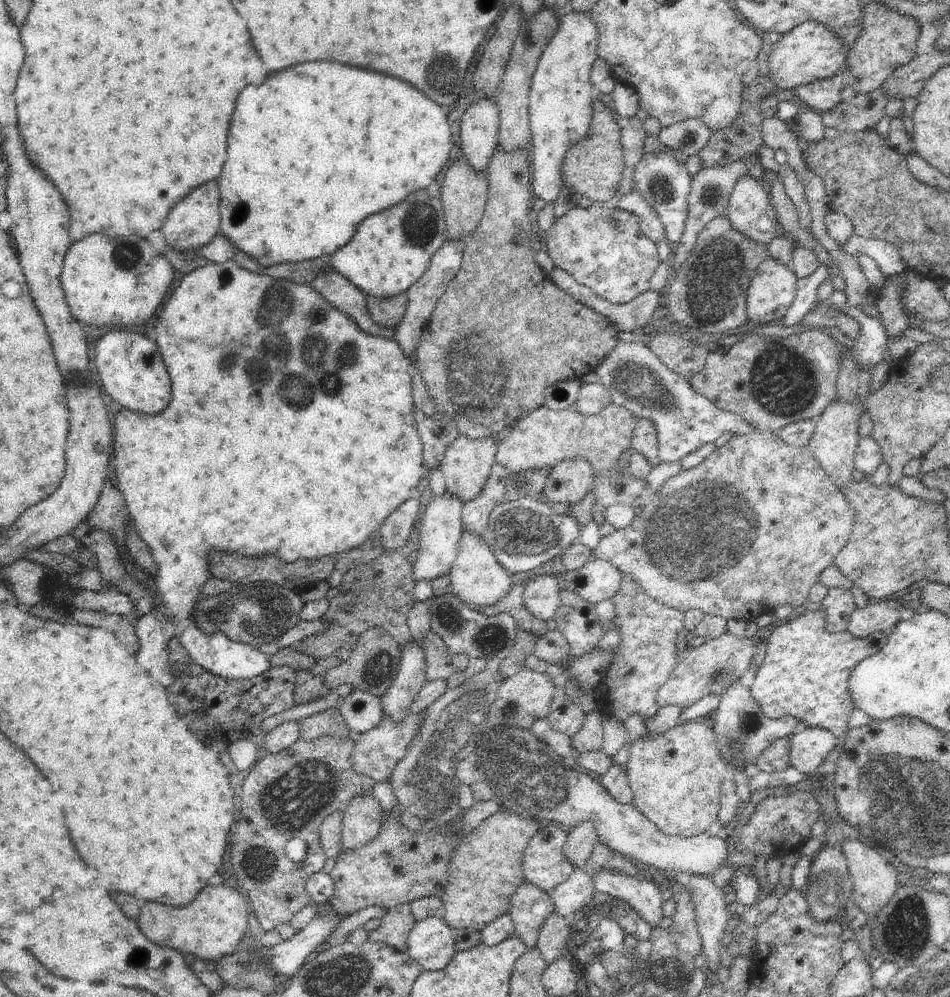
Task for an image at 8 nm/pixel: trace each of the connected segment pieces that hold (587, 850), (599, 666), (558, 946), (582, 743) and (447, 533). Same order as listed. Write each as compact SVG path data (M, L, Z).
M584 821L567 831L563 855L570 861L570 864L573 864L575 870L585 868L587 860L592 856L592 851L598 841L594 823Z
M595 649L578 658L570 657L573 673L577 676L580 686L593 692L592 689L598 685L600 676L607 671L614 657L615 650L599 652Z
M554 912L541 926L535 948L541 952L542 958L548 964L552 964L555 960L567 955L569 936L570 927L567 920L561 914Z
M599 710L585 716L582 728L571 738L571 745L576 754L601 750L605 735L603 720L604 716Z
M454 495L426 496L430 500L424 518L417 528L414 547L418 550L418 557L413 564L412 578L414 582L420 580L435 581L441 576L448 575L453 569L459 553L460 541L463 535L463 502Z

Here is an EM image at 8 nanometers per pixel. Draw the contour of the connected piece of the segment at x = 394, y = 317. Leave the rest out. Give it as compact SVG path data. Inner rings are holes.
M406 293L389 299L367 295L367 310L371 314L372 320L381 327L394 331L402 322L406 309Z

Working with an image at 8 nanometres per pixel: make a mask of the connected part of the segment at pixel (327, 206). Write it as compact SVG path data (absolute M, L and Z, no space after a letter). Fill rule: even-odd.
M336 62L300 64L294 68L276 72L264 82L264 88L246 86L236 100L232 128L228 134L228 164L224 164L222 176L218 180L220 194L222 194L219 200L221 214L219 233L225 236L236 249L245 252L266 268L281 265L282 262L298 263L300 260L312 260L320 256L331 257L338 252L338 248L344 248L352 240L358 224L366 216L392 208L394 204L400 204L402 200L406 200L406 196L418 190L426 191L434 180L441 180L450 162L449 154L453 147L452 132L447 118L445 108L434 104L426 94L418 92L410 84L392 76L384 76L384 74L376 74L376 72L368 72L360 68L350 68Z

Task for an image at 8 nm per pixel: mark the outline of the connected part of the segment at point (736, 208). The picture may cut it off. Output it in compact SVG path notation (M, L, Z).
M742 177L736 183L733 193L728 196L728 202L726 216L730 219L730 226L735 231L741 232L746 238L769 246L772 239L782 233L782 227L770 202L768 191L753 177Z

